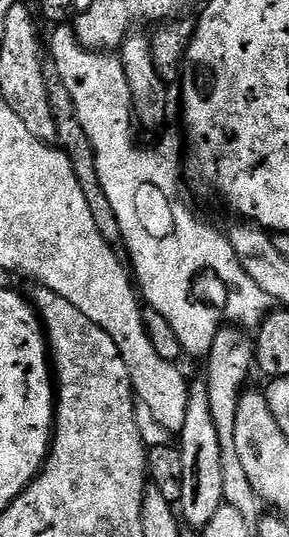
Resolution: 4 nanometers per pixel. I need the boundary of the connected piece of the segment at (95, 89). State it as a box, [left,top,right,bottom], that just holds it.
[48,24,272,360]

